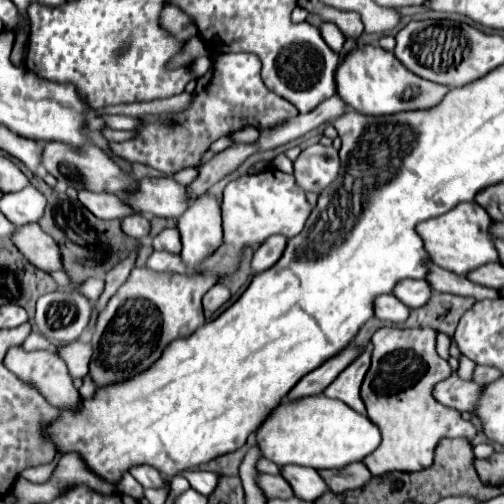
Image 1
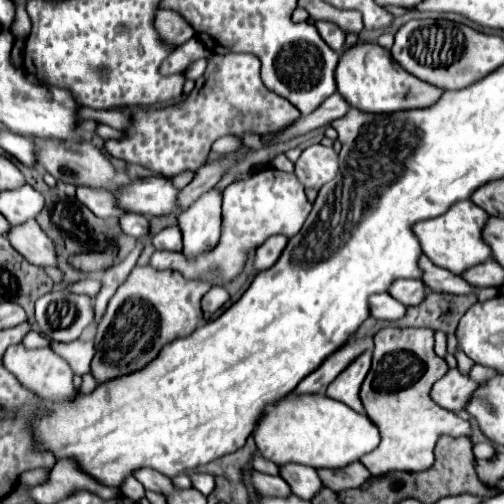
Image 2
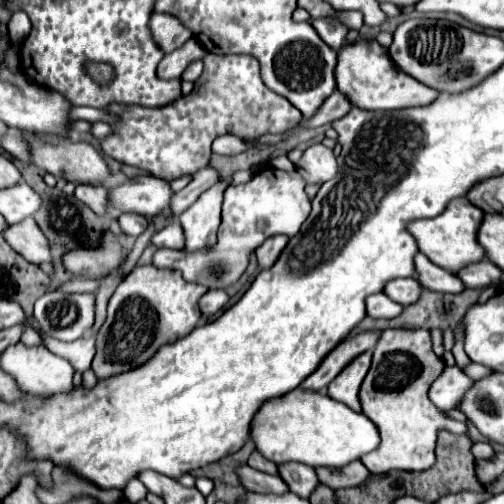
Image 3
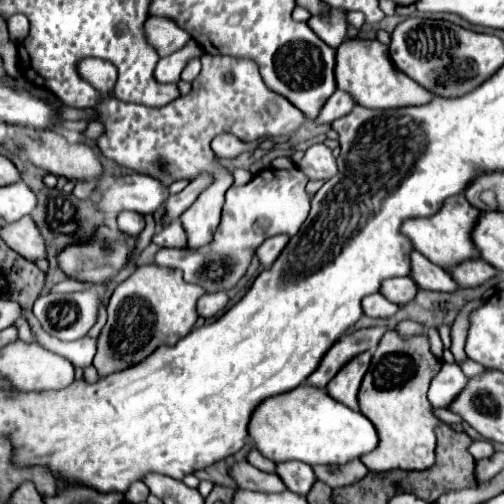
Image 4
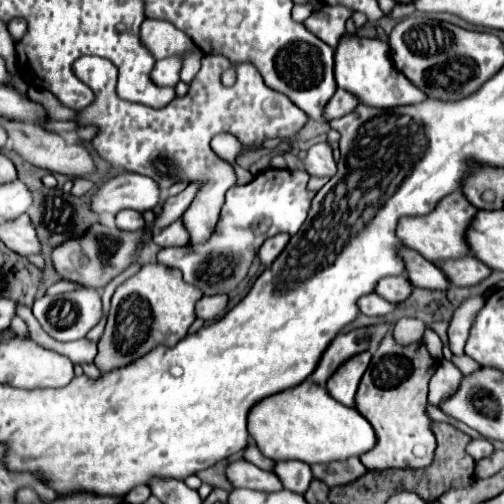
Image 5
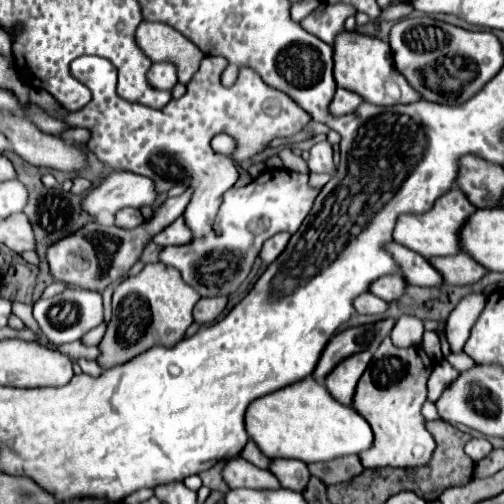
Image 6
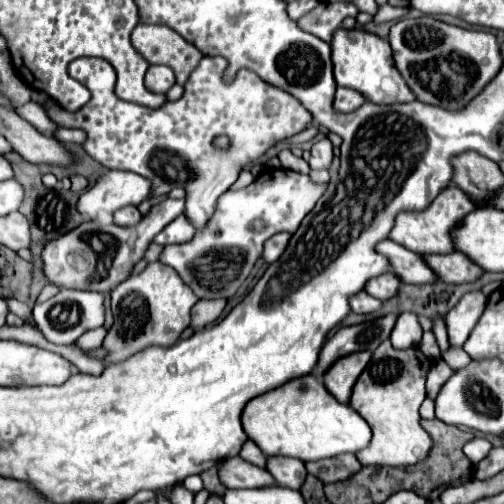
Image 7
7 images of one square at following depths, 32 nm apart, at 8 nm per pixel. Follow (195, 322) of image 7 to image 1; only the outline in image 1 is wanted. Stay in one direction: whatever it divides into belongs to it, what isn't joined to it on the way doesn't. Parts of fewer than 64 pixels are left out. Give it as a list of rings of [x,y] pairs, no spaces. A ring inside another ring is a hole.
[[[218,282],[218,284],[214,284],[208,292],[206,292],[206,296],[204,296],[204,310],[210,310],[210,312],[216,312],[226,300],[230,298],[230,290],[222,284],[222,282]]]

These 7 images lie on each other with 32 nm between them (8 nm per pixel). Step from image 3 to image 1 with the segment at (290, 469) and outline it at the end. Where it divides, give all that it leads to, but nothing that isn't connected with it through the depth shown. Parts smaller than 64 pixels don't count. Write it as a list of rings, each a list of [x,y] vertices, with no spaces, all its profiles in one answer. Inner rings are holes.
[[[284,466],[282,476],[292,484],[294,494],[300,500],[314,502],[316,496],[324,496],[324,492],[330,492],[328,484],[324,484],[324,478],[314,468],[304,466]]]

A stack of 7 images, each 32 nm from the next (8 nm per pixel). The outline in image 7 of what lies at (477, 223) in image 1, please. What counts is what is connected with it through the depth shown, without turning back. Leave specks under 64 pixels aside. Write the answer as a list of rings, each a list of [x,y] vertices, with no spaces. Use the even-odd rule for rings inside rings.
[[[454,184],[448,186],[446,190],[440,192],[440,196],[430,204],[430,208],[426,208],[424,212],[400,212],[396,216],[396,224],[390,232],[390,240],[402,244],[404,248],[418,252],[420,256],[430,256],[430,254],[450,254],[454,252],[454,238],[452,238],[452,230],[464,220],[466,214],[470,214],[472,210],[476,210],[476,206],[468,200],[468,196],[464,192],[460,192],[460,188],[456,188]]]

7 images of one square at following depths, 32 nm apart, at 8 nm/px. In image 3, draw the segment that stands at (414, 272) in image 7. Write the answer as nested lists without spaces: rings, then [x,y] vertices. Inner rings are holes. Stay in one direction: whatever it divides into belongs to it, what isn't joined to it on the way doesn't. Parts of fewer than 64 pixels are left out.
[[[424,254],[416,256],[416,272],[418,272],[420,284],[428,290],[450,292],[450,294],[460,294],[466,290],[464,282],[456,274],[432,264]]]

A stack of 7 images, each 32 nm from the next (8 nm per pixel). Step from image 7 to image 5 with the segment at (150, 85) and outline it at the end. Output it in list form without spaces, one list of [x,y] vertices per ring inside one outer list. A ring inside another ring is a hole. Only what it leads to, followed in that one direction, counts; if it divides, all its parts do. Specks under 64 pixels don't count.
[[[184,54],[158,60],[156,66],[154,66],[154,70],[152,70],[152,80],[158,86],[176,86],[176,82],[180,80],[182,60],[184,60]]]

